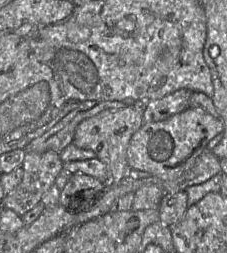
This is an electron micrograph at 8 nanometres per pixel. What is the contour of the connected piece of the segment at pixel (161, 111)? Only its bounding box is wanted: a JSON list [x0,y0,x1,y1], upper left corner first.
[144,89,192,122]

